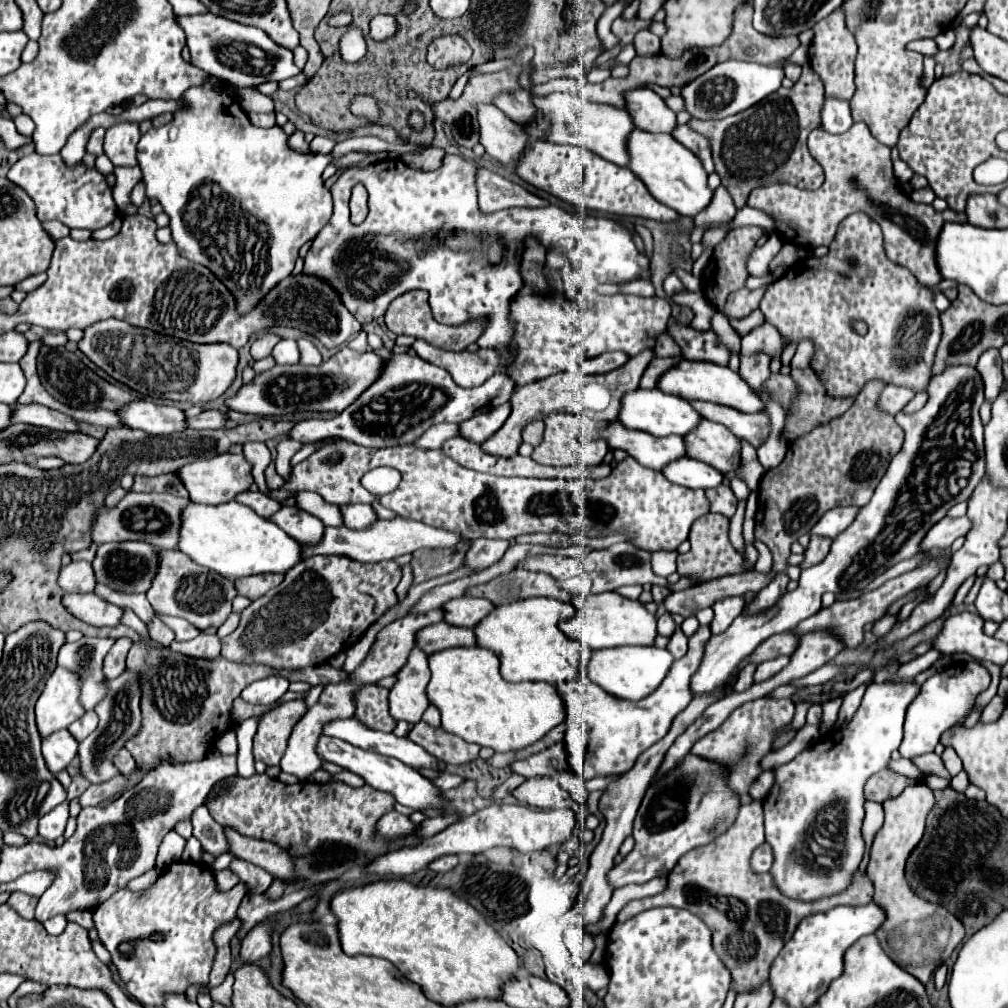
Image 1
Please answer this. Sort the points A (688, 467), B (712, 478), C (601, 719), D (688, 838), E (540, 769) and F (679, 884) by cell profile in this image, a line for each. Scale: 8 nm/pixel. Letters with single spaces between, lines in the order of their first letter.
A B
C
D
E
F

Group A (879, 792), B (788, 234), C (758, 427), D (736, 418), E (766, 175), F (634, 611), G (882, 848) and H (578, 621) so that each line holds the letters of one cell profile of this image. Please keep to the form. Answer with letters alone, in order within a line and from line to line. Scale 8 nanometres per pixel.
A
B
C D
E
F H
G

